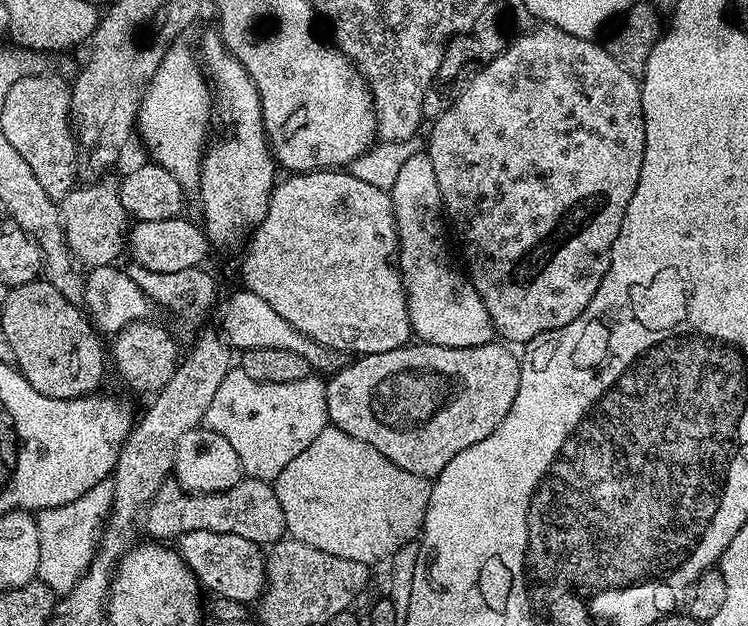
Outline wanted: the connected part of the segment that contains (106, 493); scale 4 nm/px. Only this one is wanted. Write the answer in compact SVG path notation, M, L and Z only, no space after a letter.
M111 477L95 483L86 494L79 496L74 502L62 507L43 508L36 515L39 540L39 560L37 579L47 585L58 596L68 593L79 582L99 548L99 537L106 526L106 519L111 515L114 482Z

